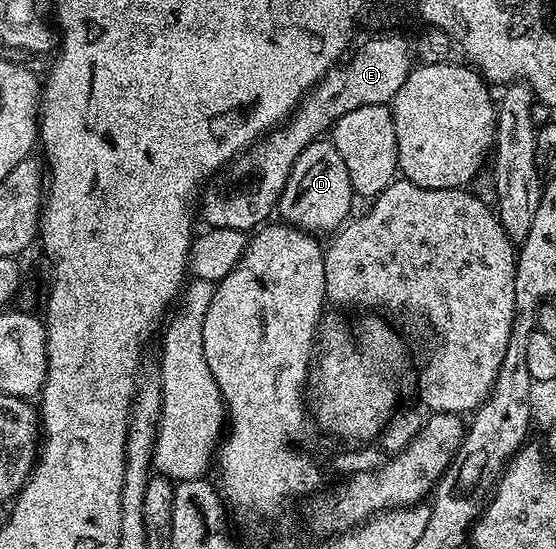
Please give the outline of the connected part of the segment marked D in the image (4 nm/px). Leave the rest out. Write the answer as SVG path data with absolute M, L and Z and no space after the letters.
M321 138L310 142L310 146L298 154L280 195L278 216L281 221L313 233L332 234L349 219L352 200L354 193L350 174L346 174L346 162L342 162L342 154L338 154L331 139Z

